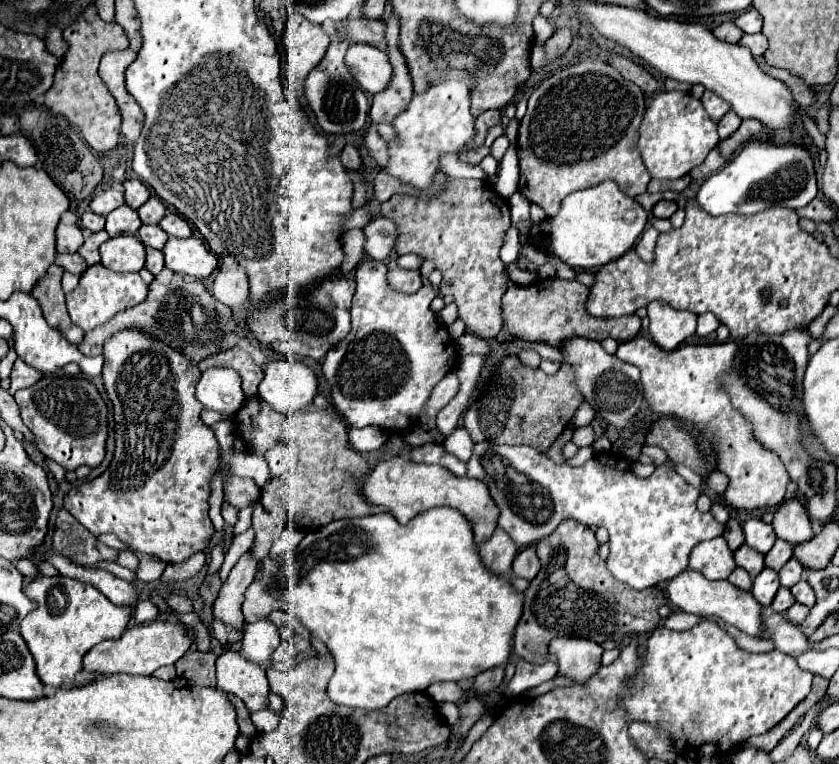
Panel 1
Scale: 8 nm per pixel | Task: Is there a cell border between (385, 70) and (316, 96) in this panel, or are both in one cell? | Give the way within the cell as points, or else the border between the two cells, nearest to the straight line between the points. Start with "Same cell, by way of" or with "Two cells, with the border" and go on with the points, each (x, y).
Two cells, with the border (354, 43), (352, 46), (349, 46), (345, 54), (345, 62), (358, 85), (366, 93)

